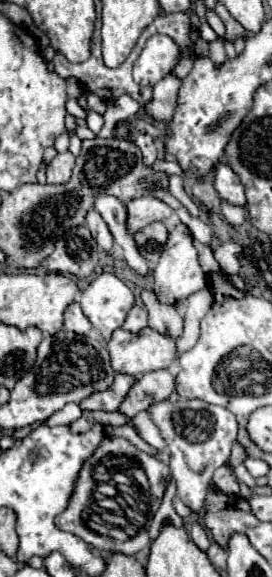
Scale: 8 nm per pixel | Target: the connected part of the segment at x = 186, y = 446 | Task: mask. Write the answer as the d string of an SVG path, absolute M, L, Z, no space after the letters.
M166 399L150 403L146 411L150 413L154 425L158 425L158 431L168 445L170 451L168 467L176 481L178 497L184 501L184 505L188 505L194 513L198 513L204 507L214 471L230 457L230 449L238 433L236 417L224 407L210 405L198 399L180 399L176 403Z

